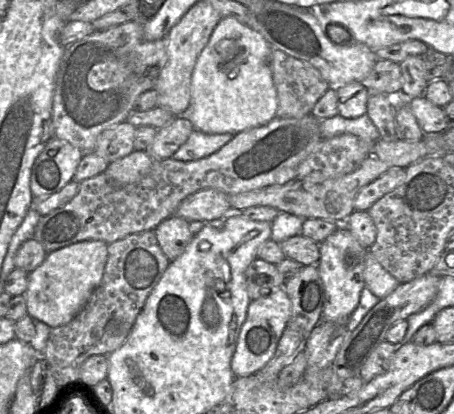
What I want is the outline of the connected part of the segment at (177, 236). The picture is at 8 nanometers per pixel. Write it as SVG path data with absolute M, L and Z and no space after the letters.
M172 215L154 229L159 246L171 262L185 251L192 240L189 223L184 218Z

